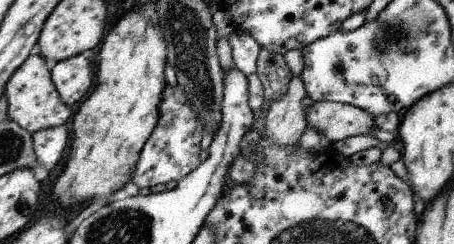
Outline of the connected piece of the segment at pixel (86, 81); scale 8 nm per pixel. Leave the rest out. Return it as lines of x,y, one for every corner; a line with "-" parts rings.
82,53
61,60
51,65
50,69
51,80
62,102
68,108
76,106
78,101
90,92
90,88
94,84
92,64

